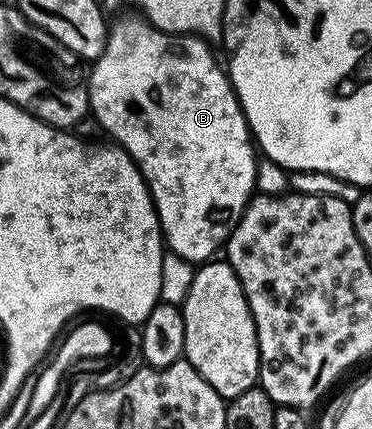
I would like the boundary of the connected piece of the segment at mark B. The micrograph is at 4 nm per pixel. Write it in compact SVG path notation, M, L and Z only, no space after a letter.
M142 16L123 17L119 22L110 26L107 34L107 42L101 51L101 55L95 58L89 69L87 78L87 104L90 116L99 120L98 128L120 149L127 152L135 161L136 167L147 181L147 190L151 198L155 200L155 210L159 216L159 228L163 231L163 240L166 248L175 253L181 259L192 263L206 263L216 256L215 253L224 248L227 238L235 229L235 225L241 219L248 201L251 200L255 189L255 176L259 173L259 165L255 162L257 157L257 146L251 136L251 128L239 105L239 96L235 94L235 88L231 86L231 78L225 72L224 66L215 58L215 53L210 44L202 37L190 35L175 36L169 33L162 33L155 29Z

